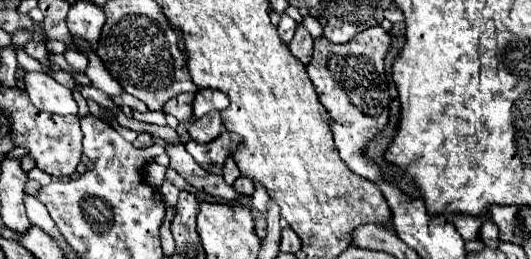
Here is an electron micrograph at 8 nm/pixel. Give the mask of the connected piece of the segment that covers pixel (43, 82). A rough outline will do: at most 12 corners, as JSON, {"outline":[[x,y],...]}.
{"outline":[[25,73],[37,109],[77,115],[71,89],[49,75]]}

